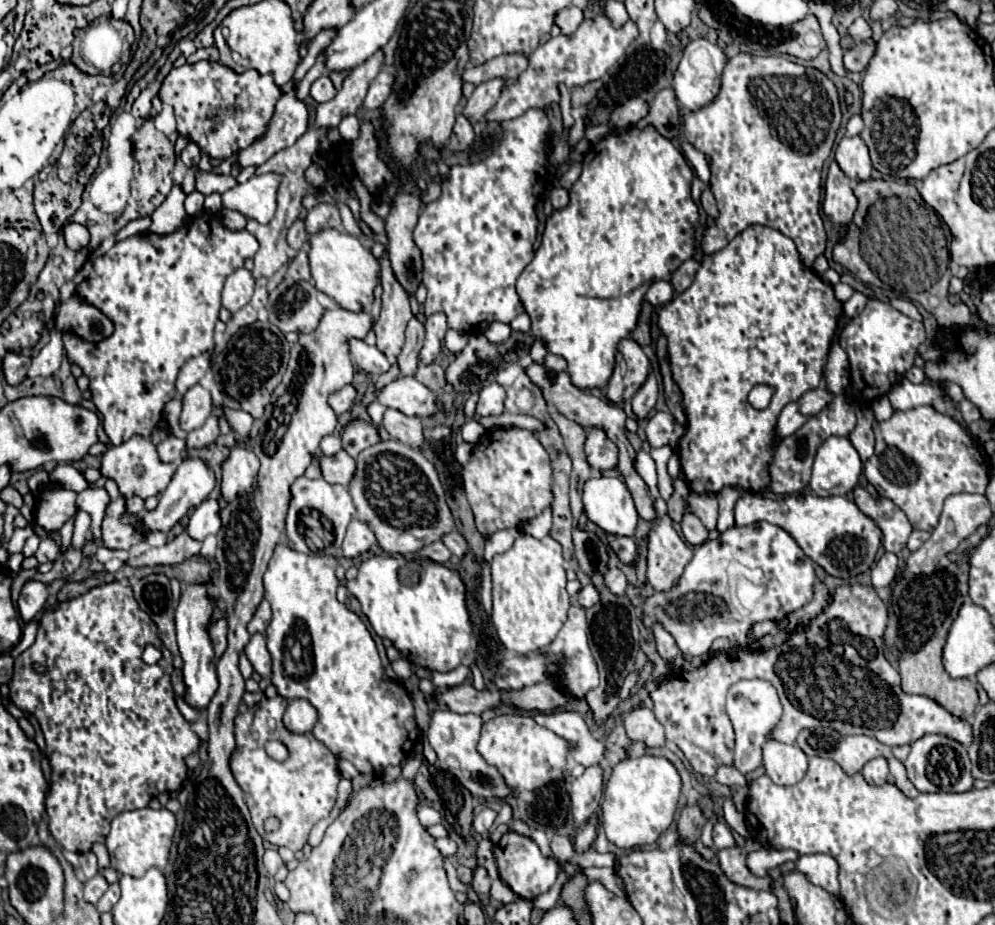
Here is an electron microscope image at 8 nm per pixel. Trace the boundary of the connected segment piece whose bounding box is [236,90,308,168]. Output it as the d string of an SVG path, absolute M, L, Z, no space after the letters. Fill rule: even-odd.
M294 90L282 94L282 98L276 102L266 132L262 134L262 138L252 142L246 150L242 150L236 156L236 164L240 168L260 166L276 152L290 148L306 130L308 130L308 112L304 102L296 100Z

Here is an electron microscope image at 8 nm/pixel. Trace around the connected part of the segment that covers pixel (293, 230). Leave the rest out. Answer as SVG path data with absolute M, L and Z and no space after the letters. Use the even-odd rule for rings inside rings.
M298 218L288 230L288 244L290 244L290 248L300 250L306 244L306 238L308 238L308 232L304 228L304 220Z

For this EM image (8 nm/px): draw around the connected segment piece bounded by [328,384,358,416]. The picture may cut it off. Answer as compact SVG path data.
M348 384L348 386L344 386L340 392L332 394L328 402L330 402L332 410L334 410L334 412L340 416L340 414L346 414L346 412L348 412L348 410L354 406L356 398L358 398L356 388L354 388L352 384Z

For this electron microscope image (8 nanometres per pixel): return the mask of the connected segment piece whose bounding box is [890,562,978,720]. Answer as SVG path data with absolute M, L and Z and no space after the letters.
M948 564L946 568L938 568L932 574L920 574L920 576L902 576L900 580L896 580L894 588L892 588L892 610L900 620L900 638L904 642L904 648L900 652L900 676L902 676L902 690L906 694L920 694L926 696L934 702L938 702L944 710L948 710L954 718L960 720L970 720L976 704L978 704L978 694L976 688L970 680L952 680L942 666L942 646L946 642L946 634L948 628L952 624L952 620L956 618L956 612L960 610L960 604L968 598L968 572L966 566L960 564Z

